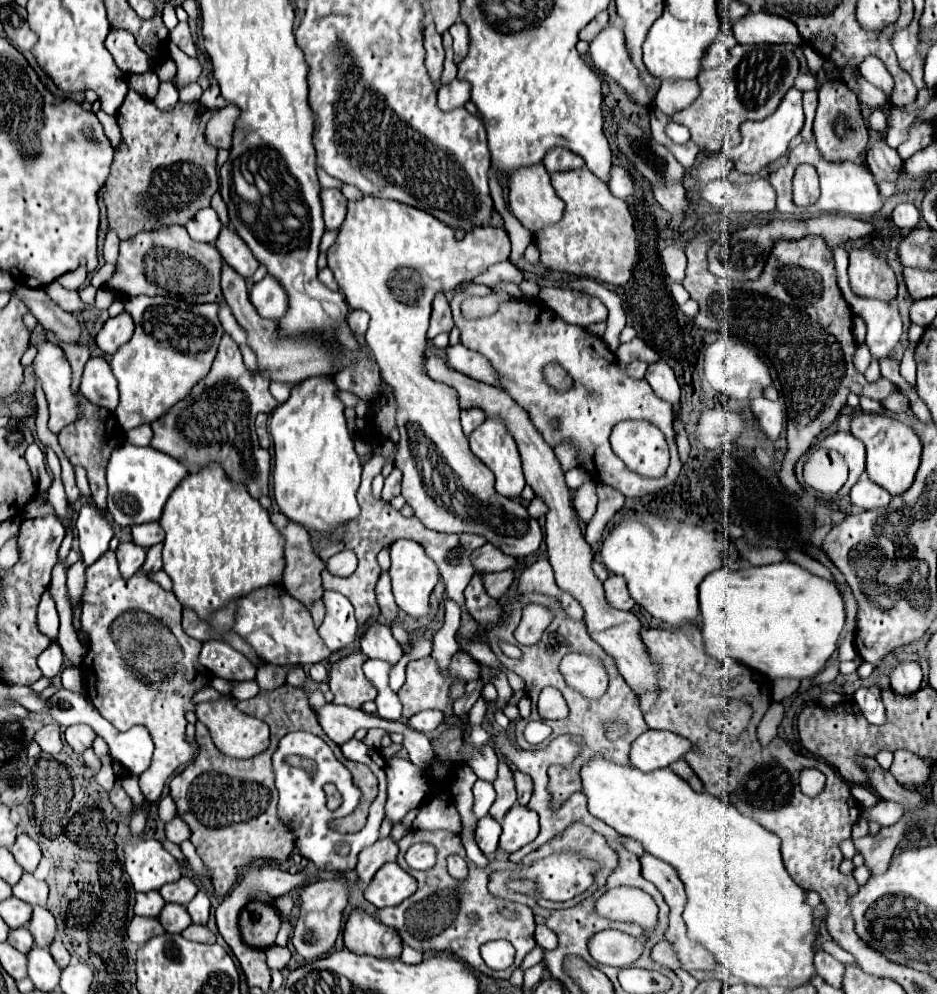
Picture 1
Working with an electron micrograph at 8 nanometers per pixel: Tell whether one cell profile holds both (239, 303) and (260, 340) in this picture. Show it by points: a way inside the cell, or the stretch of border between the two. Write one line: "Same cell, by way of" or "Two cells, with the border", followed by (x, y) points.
Same cell, by way of (254, 321)

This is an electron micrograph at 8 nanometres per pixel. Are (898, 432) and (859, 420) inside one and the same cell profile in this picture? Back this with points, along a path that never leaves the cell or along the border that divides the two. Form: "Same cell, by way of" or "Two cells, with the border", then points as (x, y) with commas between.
Same cell, by way of (895, 429)

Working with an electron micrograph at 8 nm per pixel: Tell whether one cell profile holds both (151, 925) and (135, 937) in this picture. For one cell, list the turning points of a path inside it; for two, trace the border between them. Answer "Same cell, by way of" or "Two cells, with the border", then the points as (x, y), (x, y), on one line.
Same cell, by way of (141, 927)

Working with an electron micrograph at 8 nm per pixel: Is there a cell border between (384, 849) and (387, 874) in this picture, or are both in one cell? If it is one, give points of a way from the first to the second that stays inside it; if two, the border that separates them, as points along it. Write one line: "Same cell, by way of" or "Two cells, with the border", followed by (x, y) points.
Two cells, with the border (362, 891), (370, 884), (370, 881), (372, 881), (374, 875), (378, 872), (378, 869), (382, 867), (382, 865), (385, 865), (389, 862), (397, 862)

